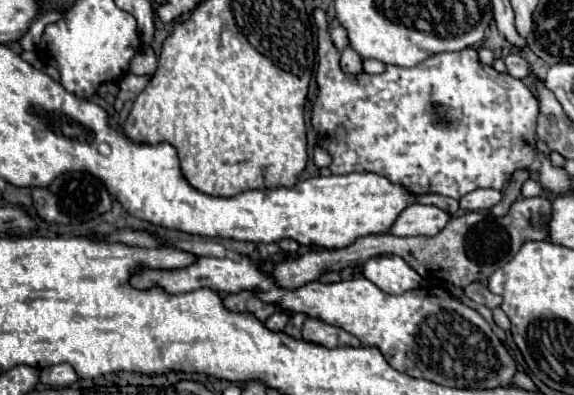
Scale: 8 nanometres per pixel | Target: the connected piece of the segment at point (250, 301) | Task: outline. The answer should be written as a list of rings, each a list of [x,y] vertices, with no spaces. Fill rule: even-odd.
[[[240,291],[234,295],[228,295],[224,299],[224,305],[230,311],[250,311],[254,313],[260,321],[266,321],[278,307],[274,303],[264,303],[260,297],[256,297],[254,291]]]

